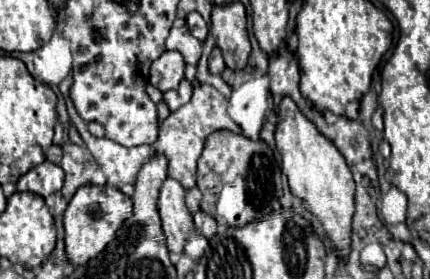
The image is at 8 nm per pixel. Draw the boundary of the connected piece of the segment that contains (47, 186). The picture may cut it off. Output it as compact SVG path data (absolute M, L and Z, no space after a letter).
M42 162L38 166L34 166L30 172L26 172L18 182L16 188L18 192L32 192L38 194L42 198L54 194L60 190L64 182L64 170L60 170L58 164L52 162Z

